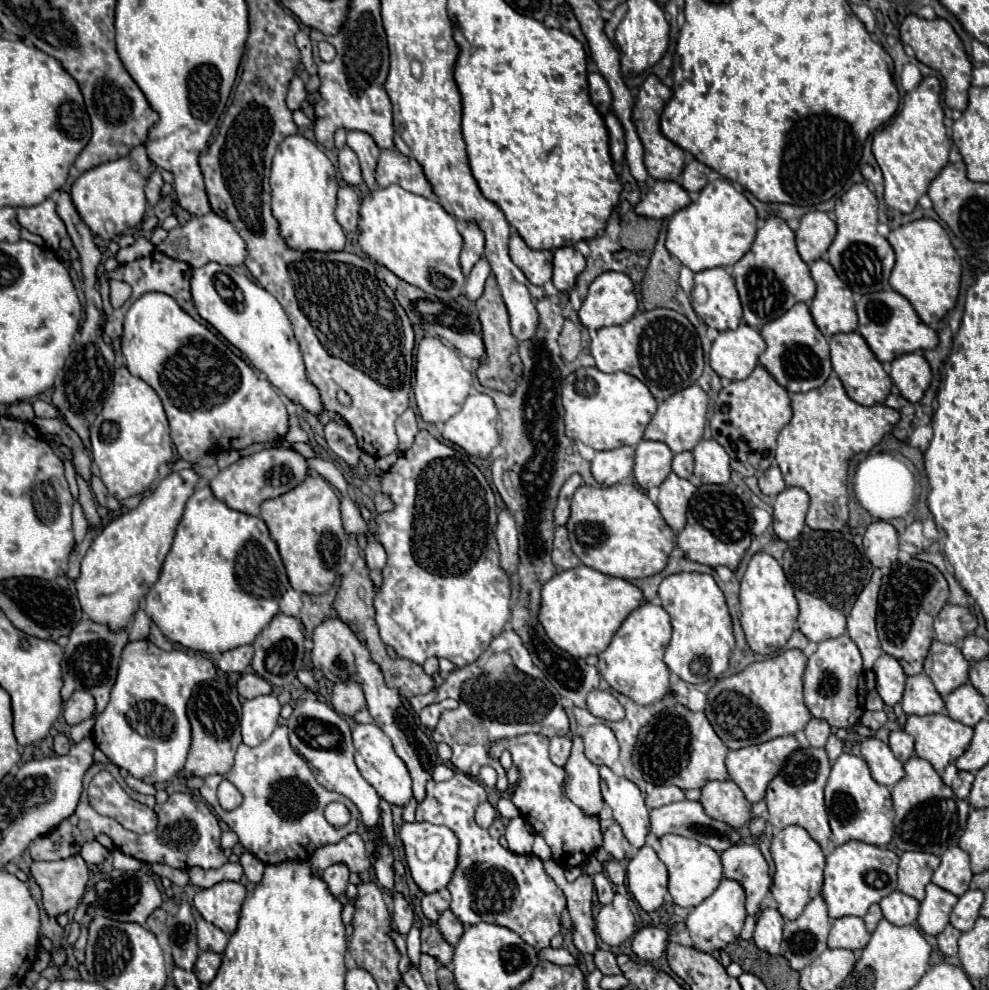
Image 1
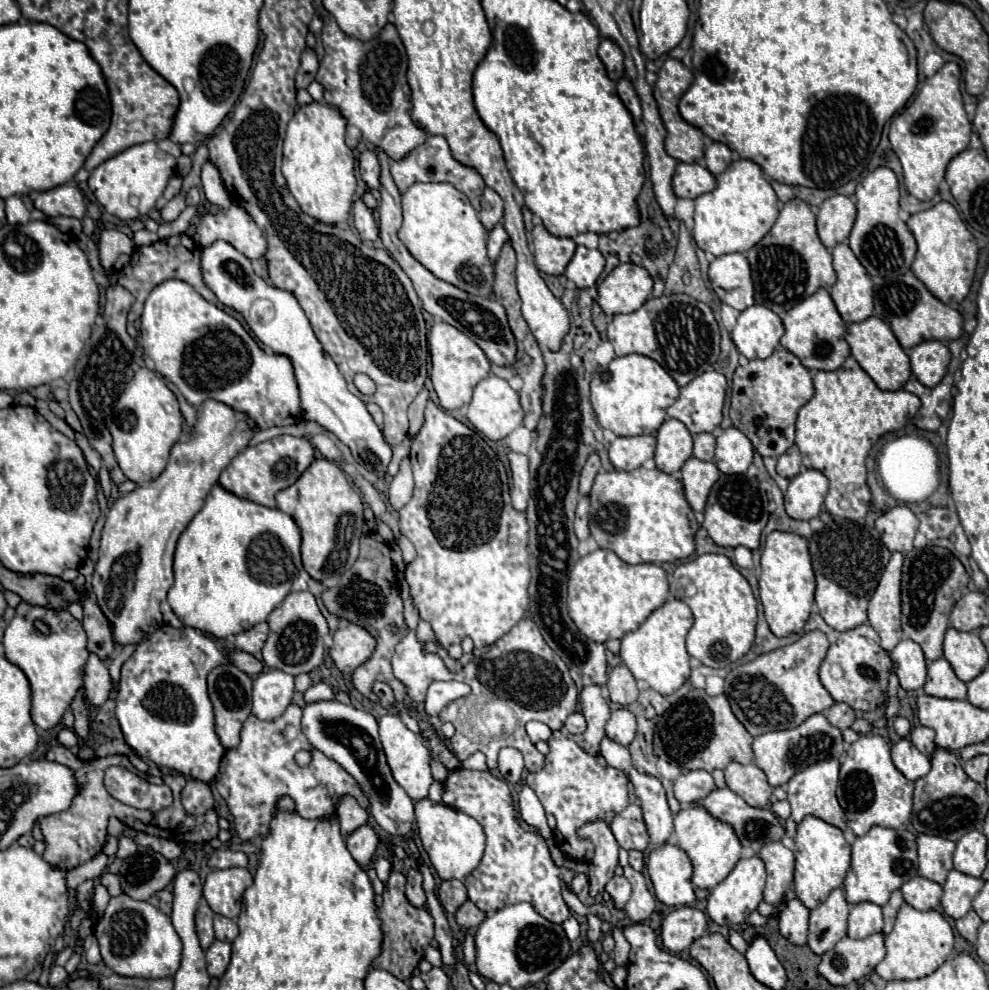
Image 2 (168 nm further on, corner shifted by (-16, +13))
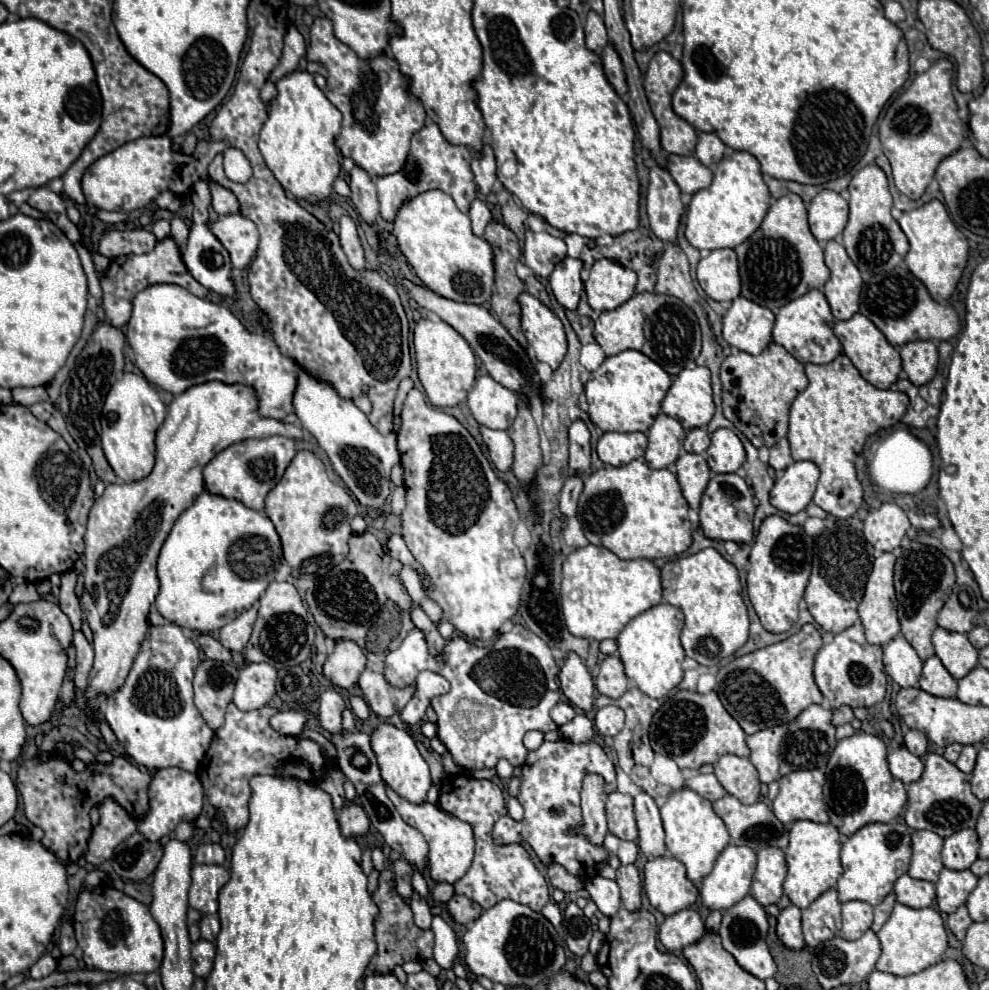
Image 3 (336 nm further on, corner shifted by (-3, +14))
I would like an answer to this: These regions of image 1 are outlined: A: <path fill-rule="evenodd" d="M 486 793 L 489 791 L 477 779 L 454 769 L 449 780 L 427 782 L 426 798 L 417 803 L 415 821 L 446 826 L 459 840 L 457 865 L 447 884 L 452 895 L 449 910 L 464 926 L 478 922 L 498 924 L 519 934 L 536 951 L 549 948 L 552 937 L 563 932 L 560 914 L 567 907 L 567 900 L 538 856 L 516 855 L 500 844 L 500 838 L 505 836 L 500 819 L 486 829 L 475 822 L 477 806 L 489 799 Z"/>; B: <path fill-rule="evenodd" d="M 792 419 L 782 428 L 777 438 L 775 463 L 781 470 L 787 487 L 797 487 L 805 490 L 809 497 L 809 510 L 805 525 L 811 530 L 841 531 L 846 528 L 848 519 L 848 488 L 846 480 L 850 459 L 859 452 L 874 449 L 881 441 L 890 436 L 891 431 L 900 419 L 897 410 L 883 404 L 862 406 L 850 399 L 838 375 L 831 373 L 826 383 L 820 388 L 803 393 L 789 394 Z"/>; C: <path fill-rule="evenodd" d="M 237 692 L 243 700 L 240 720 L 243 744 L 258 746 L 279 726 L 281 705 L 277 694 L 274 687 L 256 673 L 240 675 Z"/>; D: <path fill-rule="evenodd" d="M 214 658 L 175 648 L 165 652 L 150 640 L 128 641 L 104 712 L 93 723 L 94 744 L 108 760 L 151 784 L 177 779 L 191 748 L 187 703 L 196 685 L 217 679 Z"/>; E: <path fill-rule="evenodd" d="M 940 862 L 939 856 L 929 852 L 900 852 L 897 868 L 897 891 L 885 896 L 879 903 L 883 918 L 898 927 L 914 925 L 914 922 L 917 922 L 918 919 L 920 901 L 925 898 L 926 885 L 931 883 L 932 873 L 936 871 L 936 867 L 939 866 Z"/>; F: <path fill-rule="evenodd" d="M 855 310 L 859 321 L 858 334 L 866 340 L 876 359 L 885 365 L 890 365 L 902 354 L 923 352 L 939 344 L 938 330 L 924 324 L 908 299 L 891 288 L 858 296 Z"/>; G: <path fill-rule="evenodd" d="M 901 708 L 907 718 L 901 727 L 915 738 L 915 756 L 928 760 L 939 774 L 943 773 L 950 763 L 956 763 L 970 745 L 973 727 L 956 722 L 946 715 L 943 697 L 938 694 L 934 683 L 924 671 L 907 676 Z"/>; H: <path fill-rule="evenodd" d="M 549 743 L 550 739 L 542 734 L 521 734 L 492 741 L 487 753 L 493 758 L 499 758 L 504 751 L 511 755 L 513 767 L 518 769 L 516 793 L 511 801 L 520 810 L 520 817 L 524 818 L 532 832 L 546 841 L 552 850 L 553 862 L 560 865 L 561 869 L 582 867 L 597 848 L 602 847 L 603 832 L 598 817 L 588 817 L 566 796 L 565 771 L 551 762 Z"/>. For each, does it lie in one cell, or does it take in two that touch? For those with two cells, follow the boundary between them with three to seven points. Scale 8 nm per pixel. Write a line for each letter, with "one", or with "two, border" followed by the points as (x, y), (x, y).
A: one
B: one
C: two, border (274, 692), (256, 695), (243, 700)
D: one
E: two, border (897, 891), (911, 895), (919, 901)
F: one
G: two, border (945, 713), (936, 712), (925, 715), (910, 714), (906, 716)
H: one

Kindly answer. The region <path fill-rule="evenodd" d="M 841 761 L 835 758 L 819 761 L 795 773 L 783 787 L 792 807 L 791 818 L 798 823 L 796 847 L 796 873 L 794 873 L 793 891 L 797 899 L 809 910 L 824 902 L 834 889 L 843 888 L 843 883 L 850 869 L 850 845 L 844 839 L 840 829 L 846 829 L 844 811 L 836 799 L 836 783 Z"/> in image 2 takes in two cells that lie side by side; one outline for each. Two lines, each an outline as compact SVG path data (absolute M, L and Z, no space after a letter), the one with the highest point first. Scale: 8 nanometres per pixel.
M835 758L819 761L804 769L799 773L795 773L783 787L786 790L787 799L790 807L792 807L791 818L795 823L803 821L804 817L812 815L818 817L830 825L846 829L846 819L844 819L844 811L836 799L836 783L838 783L838 769L840 769L841 761Z
M808 815L798 823L796 831L796 847L792 847L796 855L796 873L794 873L793 891L797 899L809 910L824 902L834 889L843 888L843 883L850 869L850 845L844 839L839 827L830 825L818 817Z

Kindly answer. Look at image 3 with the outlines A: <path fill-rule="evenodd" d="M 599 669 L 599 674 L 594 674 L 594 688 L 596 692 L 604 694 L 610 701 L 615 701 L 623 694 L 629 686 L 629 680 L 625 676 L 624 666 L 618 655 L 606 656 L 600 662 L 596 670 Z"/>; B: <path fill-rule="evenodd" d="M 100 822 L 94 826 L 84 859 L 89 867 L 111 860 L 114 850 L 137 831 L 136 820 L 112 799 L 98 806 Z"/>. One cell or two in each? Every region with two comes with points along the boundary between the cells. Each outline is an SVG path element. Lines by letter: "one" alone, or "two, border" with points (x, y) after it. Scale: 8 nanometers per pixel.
A: one
B: one

